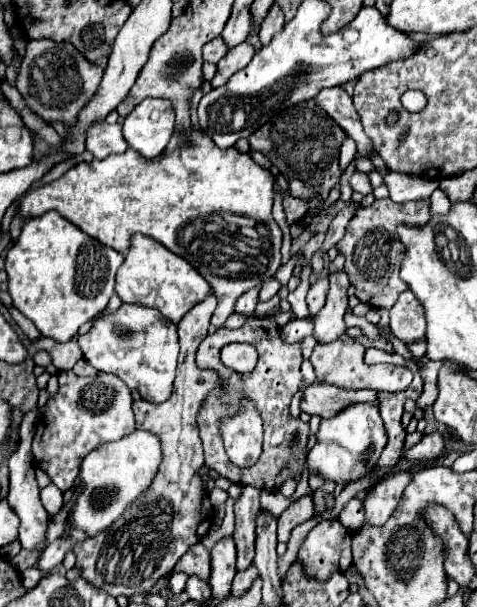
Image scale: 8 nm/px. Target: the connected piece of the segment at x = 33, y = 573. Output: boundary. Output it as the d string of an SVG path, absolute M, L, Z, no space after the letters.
M35 566L20 572L20 579L26 590L33 589L39 583L42 574Z

